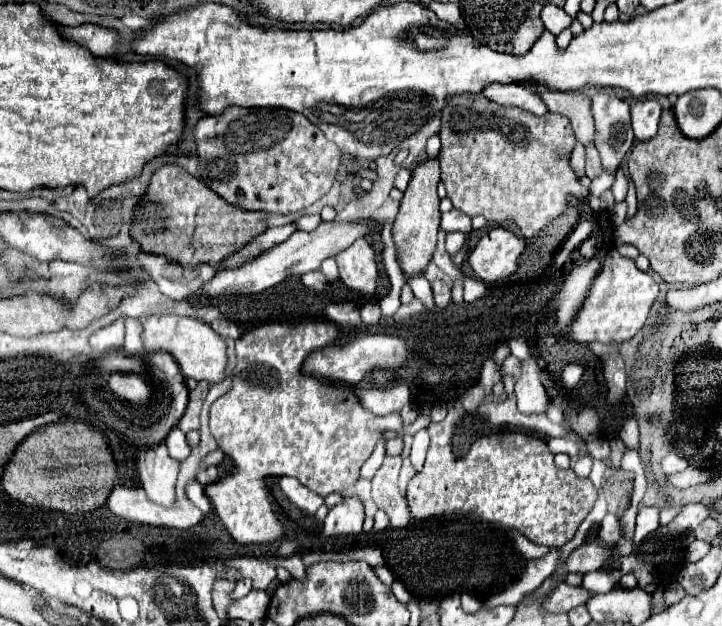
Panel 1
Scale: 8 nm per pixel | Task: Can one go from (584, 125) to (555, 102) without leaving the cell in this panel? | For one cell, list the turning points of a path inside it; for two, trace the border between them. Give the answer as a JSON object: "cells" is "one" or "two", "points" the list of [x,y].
{"cells":"one","points":[[572,109]]}

